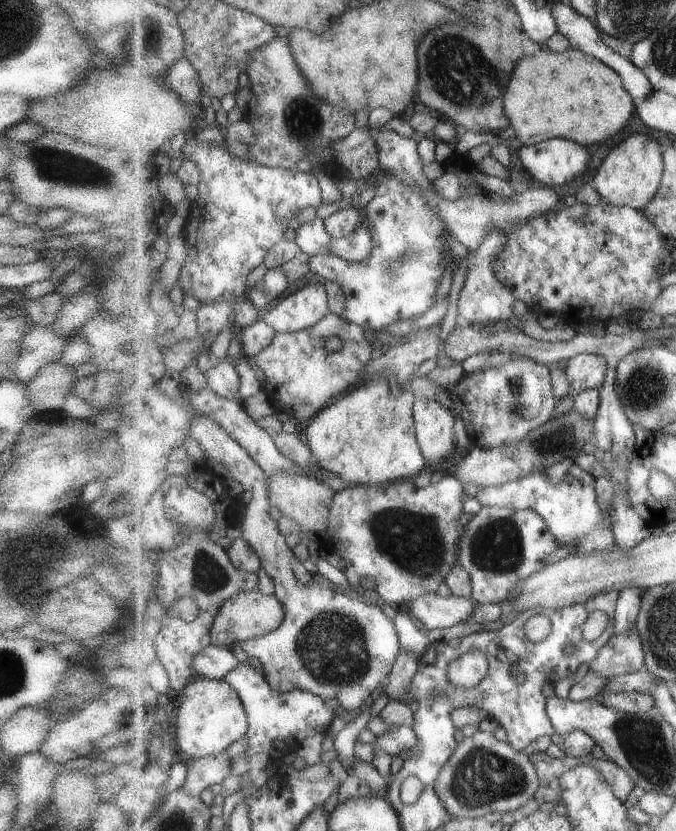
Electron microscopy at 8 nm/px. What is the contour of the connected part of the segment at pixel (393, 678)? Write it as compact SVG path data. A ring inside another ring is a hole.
M401 646L401 652L397 654L397 661L393 666L389 679L389 683L386 687L386 695L391 700L397 698L403 698L409 690L409 684L411 684L411 678L415 676L417 670L419 670L420 657L411 652L411 650L405 650Z

